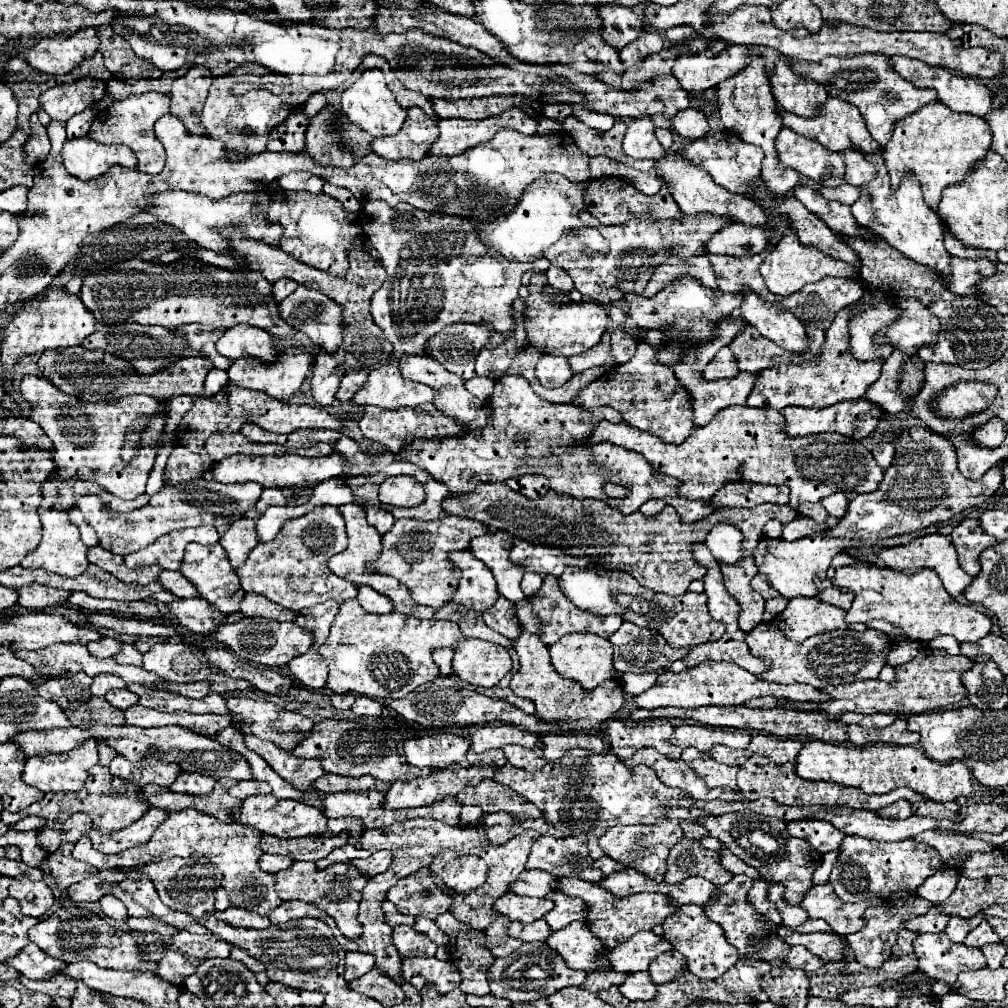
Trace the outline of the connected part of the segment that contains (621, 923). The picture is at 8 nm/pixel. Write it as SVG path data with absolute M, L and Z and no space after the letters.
M574 876L560 878L560 890L568 896L580 896L586 902L588 906L586 926L596 938L604 942L604 950L602 954L598 954L598 964L602 968L612 968L608 954L614 946L626 942L630 936L634 936L640 930L652 930L656 924L664 924L670 914L678 912L678 908L670 902L670 898L666 898L666 894L654 892L654 894L632 894L630 898L614 898L612 894L602 890L602 886L598 886L596 882L586 882Z

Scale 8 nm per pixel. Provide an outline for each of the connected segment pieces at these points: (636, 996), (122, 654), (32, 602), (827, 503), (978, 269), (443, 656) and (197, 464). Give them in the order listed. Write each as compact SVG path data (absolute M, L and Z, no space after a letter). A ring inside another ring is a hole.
M636 972L630 974L624 984L620 984L620 992L628 1000L650 1000L656 994L656 984L650 982L650 974Z
M122 644L122 650L118 652L118 656L114 656L114 660L118 664L132 664L132 666L142 666L142 654L130 646L130 644Z
M30 584L30 586L22 586L22 590L18 590L18 604L24 608L32 608L32 610L42 610L46 606L58 606L66 598L68 598L66 590L56 590L50 586Z
M836 492L836 494L828 496L828 498L824 498L822 504L828 510L828 514L834 516L836 520L842 520L846 516L846 512L848 512L848 500L846 500L844 492Z
M950 258L950 268L952 274L946 280L948 290L968 296L974 294L974 290L978 290L978 282L982 282L982 278L988 278L990 274L994 274L994 262L982 258L982 260L968 260L968 258Z
M438 648L438 650L434 650L434 662L438 664L442 676L454 676L452 656L454 656L454 650L450 650L450 648Z
M176 446L172 454L168 456L168 464L164 470L164 482L188 480L192 470L204 472L210 468L210 464L212 460L208 458L208 454L192 452L192 450L184 450L184 446Z

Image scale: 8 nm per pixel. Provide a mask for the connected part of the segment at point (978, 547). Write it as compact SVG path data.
M964 518L950 536L952 536L952 544L958 552L958 562L960 562L962 570L968 572L970 576L976 576L980 572L980 560L978 560L980 552L994 546L996 538L988 536L978 526L976 518Z

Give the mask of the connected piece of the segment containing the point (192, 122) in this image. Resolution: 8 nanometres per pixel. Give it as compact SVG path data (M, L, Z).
M192 66L188 74L174 78L172 82L170 114L180 118L192 134L206 134L198 114L202 112L210 84L212 72L206 66Z

